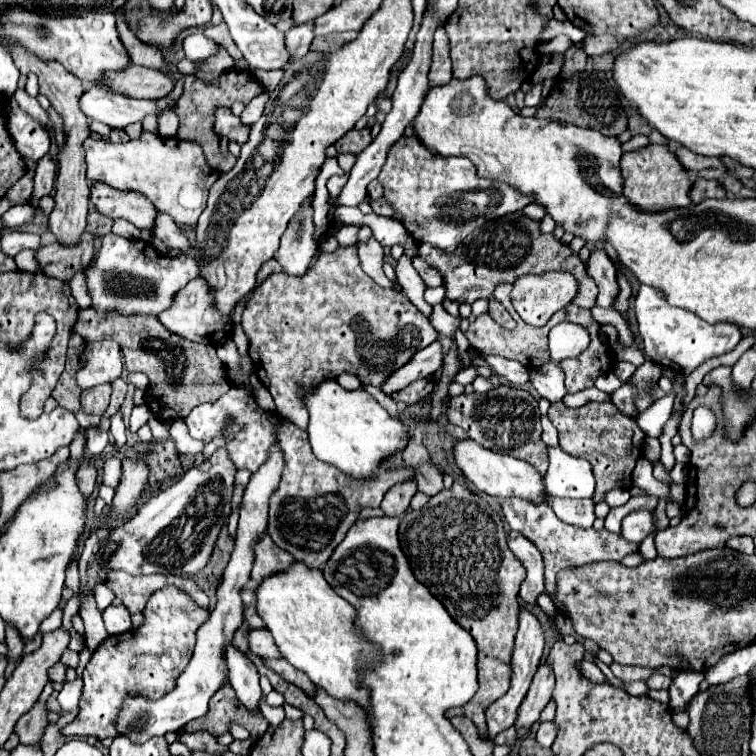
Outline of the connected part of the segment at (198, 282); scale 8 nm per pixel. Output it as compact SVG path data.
M195 278L193 282L189 282L181 292L177 292L177 298L173 302L173 306L169 310L165 310L165 314L159 316L161 324L191 340L191 342L213 342L213 344L219 344L223 338L227 338L233 330L233 322L231 322L231 316L223 316L217 308L215 308L215 298L213 298L213 290L211 286L205 282L205 278Z

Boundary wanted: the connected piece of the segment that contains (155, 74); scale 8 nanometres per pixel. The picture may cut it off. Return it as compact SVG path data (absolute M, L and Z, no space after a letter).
M131 64L121 74L107 74L105 86L113 92L119 92L131 98L159 100L173 90L175 82L163 70Z

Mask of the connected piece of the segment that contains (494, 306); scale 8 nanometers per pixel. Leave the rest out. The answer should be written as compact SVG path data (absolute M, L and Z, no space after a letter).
M523 212L505 214L485 222L481 228L473 230L473 234L469 234L469 238L465 238L451 254L423 242L419 256L443 274L447 298L471 304L477 298L488 300L489 315L503 328L513 328L515 320L498 300L491 297L491 292L497 284L513 282L523 274L541 274L545 270L569 270L579 278L581 284L581 290L573 302L577 302L577 306L581 308L593 308L597 302L597 284L593 282L593 278L585 274L581 258L569 248L569 244L563 244L553 234L543 234L539 230L539 222L531 220Z

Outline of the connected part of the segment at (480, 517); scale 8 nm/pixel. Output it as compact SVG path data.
M459 482L433 496L421 510L403 514L399 542L415 578L439 598L449 616L477 642L479 690L475 698L463 706L463 714L475 722L479 736L485 738L485 710L510 686L509 654L513 652L519 626L517 592L525 578L525 568L507 546L501 516L479 494Z

